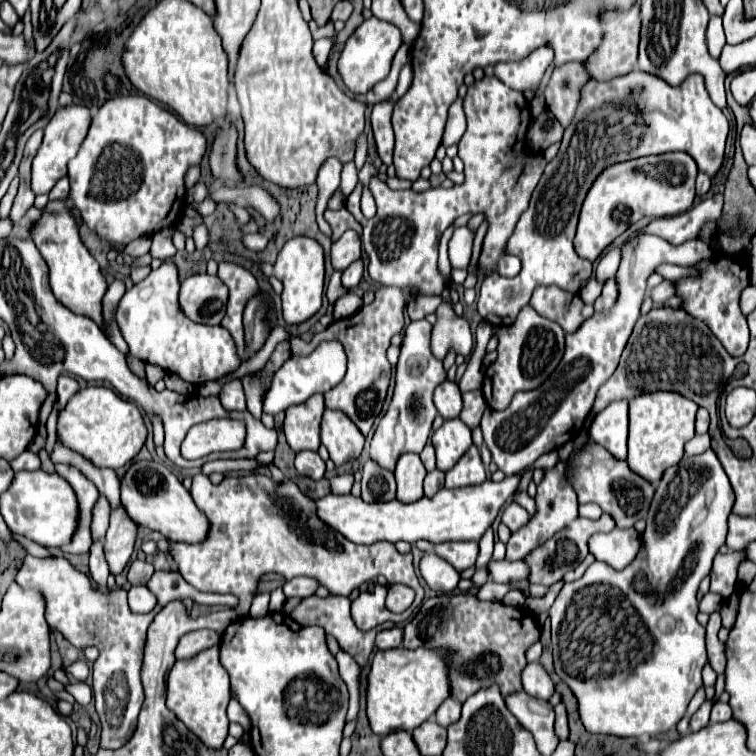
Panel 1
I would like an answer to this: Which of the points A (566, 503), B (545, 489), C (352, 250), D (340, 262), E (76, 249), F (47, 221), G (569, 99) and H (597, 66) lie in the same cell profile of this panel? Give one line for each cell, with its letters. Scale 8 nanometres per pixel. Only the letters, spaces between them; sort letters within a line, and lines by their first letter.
A B
C D
E F
G
H

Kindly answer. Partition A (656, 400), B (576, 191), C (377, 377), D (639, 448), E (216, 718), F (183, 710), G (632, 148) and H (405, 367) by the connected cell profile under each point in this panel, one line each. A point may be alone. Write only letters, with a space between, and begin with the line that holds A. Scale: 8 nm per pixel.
A D
B G
C
E F
H

